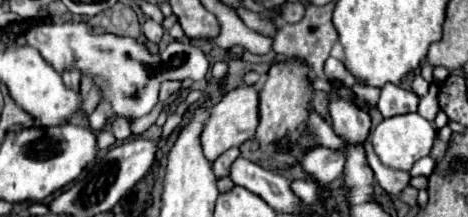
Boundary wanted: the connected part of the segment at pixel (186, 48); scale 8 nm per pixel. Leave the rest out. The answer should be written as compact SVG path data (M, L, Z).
M43 22L25 32L27 44L39 50L43 60L51 64L59 74L65 70L79 70L83 76L89 76L101 100L113 106L113 112L123 118L141 118L149 114L159 102L161 82L165 80L203 80L209 72L205 54L191 44L173 42L167 48L171 60L163 60L161 54L151 54L151 50L131 36L119 36L101 32L95 34L93 26L79 22Z

